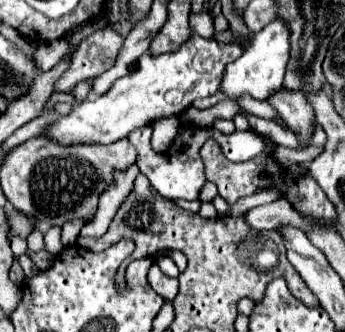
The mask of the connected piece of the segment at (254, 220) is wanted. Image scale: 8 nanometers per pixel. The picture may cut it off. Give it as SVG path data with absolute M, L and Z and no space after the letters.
M280 199L272 205L260 205L260 207L250 209L246 213L246 223L258 231L278 229L288 223L296 223L292 227L298 227L302 231L310 231L314 225L312 219L304 219L300 213L296 213L296 209L292 209L288 199Z

